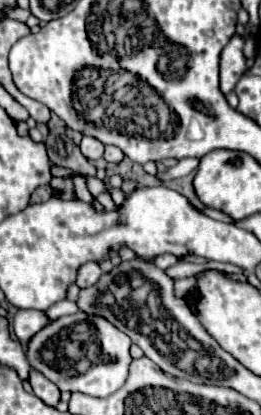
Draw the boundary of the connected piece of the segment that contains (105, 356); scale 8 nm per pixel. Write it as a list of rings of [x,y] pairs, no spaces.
[[[83,311],[67,317],[59,317],[41,329],[29,343],[27,359],[31,367],[51,379],[61,391],[79,391],[91,397],[107,397],[123,387],[129,363],[131,339],[119,331],[113,323],[99,315],[87,315]]]

